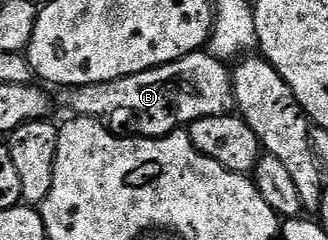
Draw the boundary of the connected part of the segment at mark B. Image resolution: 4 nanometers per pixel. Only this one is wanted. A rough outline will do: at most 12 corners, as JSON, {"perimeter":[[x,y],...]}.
{"perimeter":[[199,50],[61,93],[75,117],[166,136],[234,108],[232,72]]}

